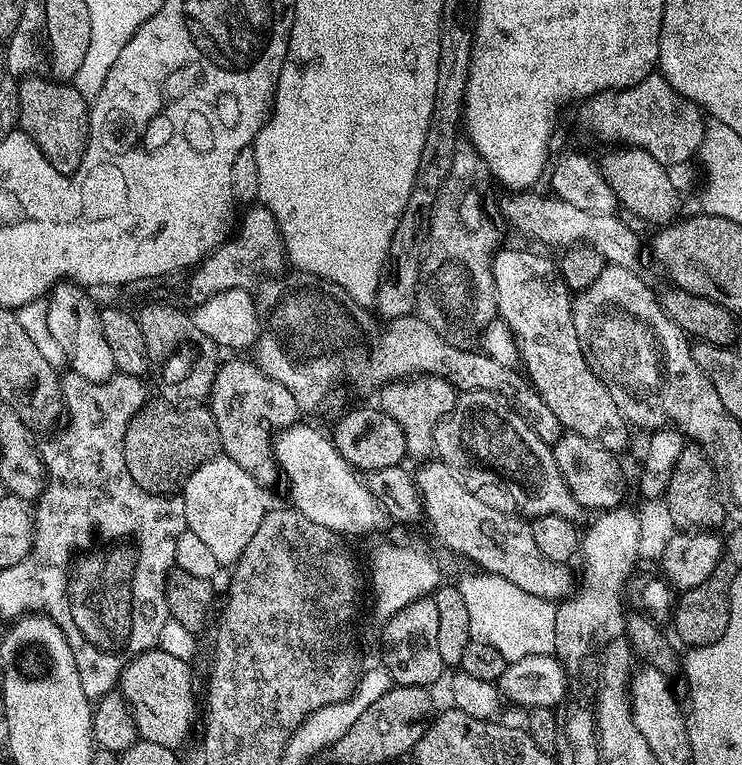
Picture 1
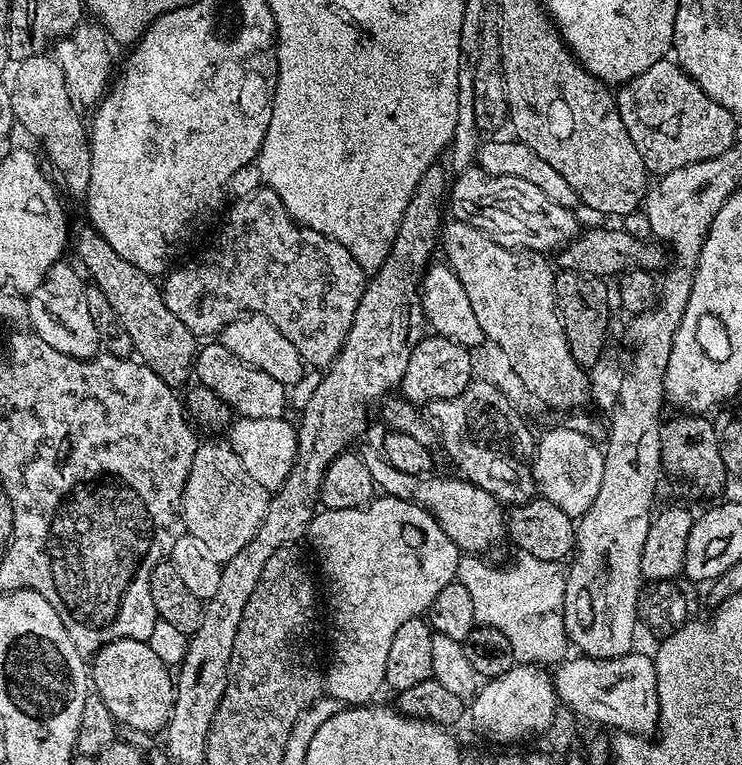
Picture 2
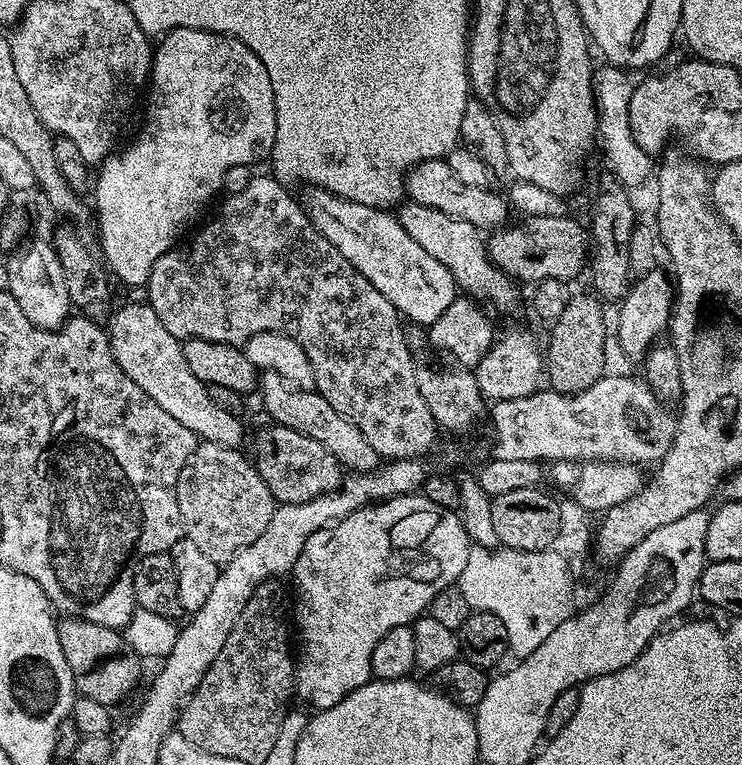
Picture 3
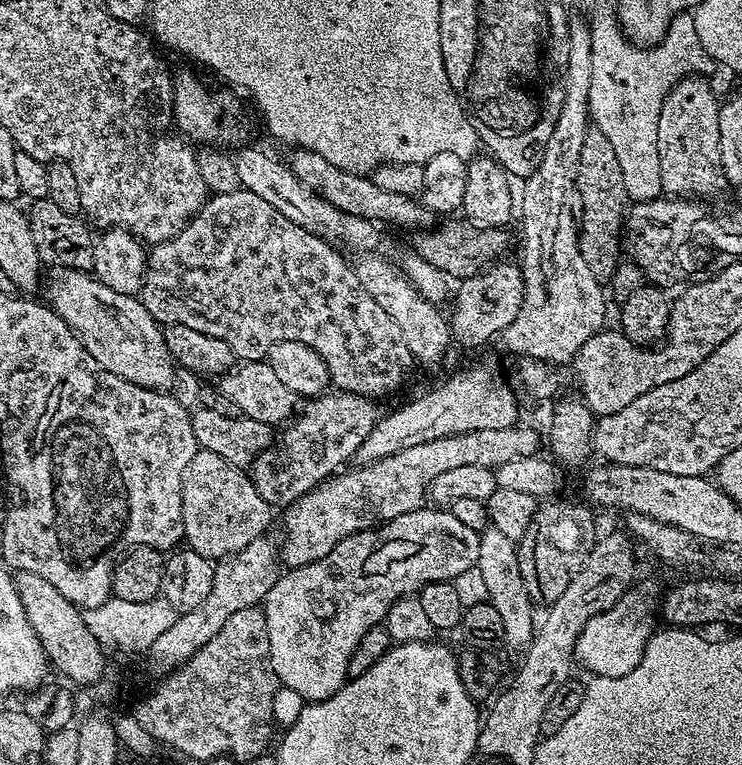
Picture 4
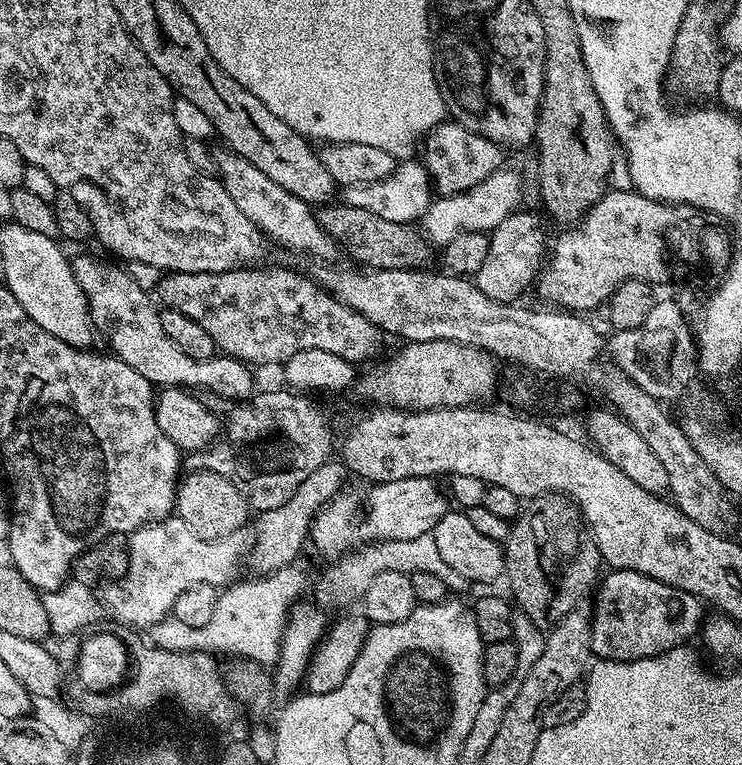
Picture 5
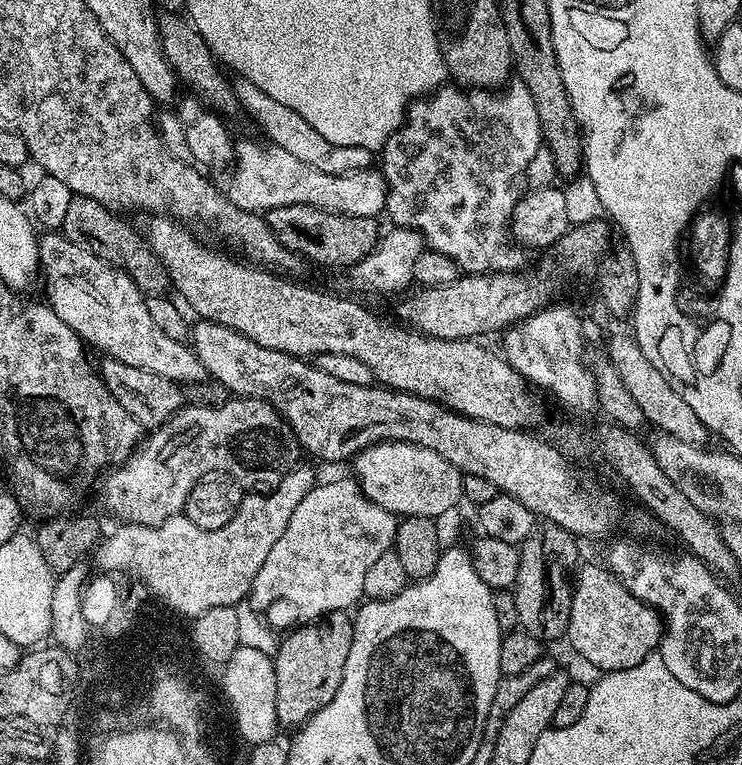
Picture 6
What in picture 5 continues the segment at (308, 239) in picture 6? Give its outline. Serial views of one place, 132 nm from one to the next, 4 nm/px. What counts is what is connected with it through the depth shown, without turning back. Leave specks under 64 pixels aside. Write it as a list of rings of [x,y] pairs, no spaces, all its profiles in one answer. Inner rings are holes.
[[[332,202],[321,207],[318,219],[320,227],[327,232],[328,237],[335,240],[343,251],[345,248],[357,260],[357,265],[368,270],[423,269],[427,265],[424,263],[431,258],[432,252],[434,253],[433,245],[429,244],[417,229],[415,232],[412,224],[386,222],[386,218],[378,218],[378,214],[370,214],[370,210],[355,208],[343,202]]]

